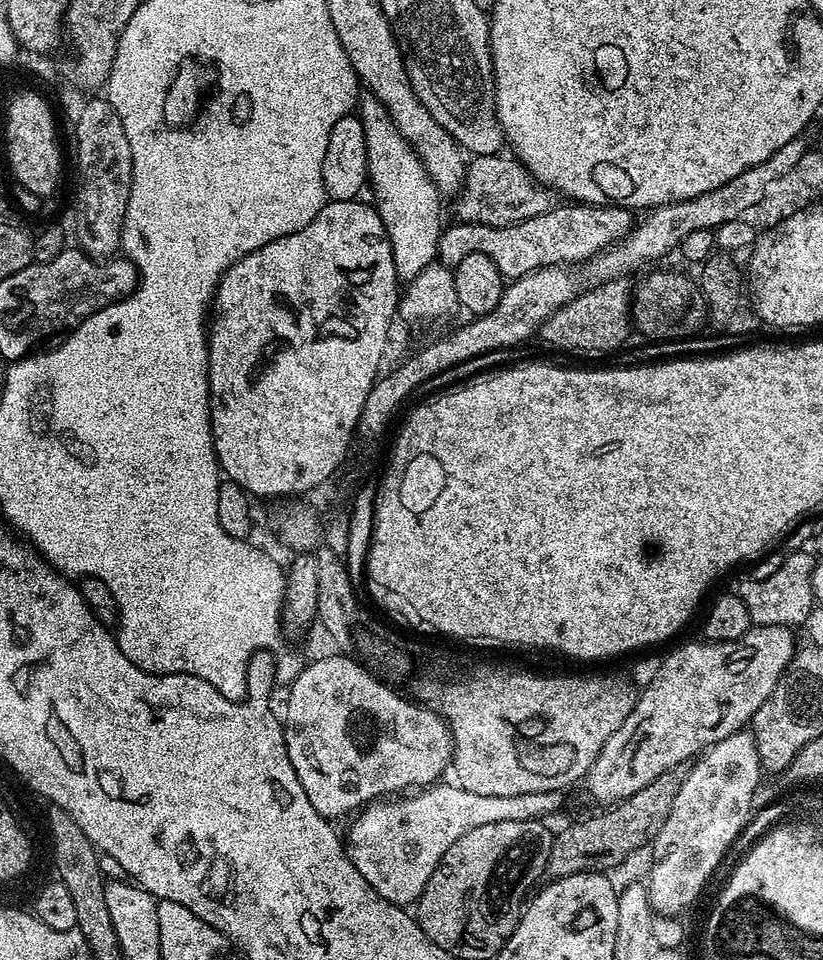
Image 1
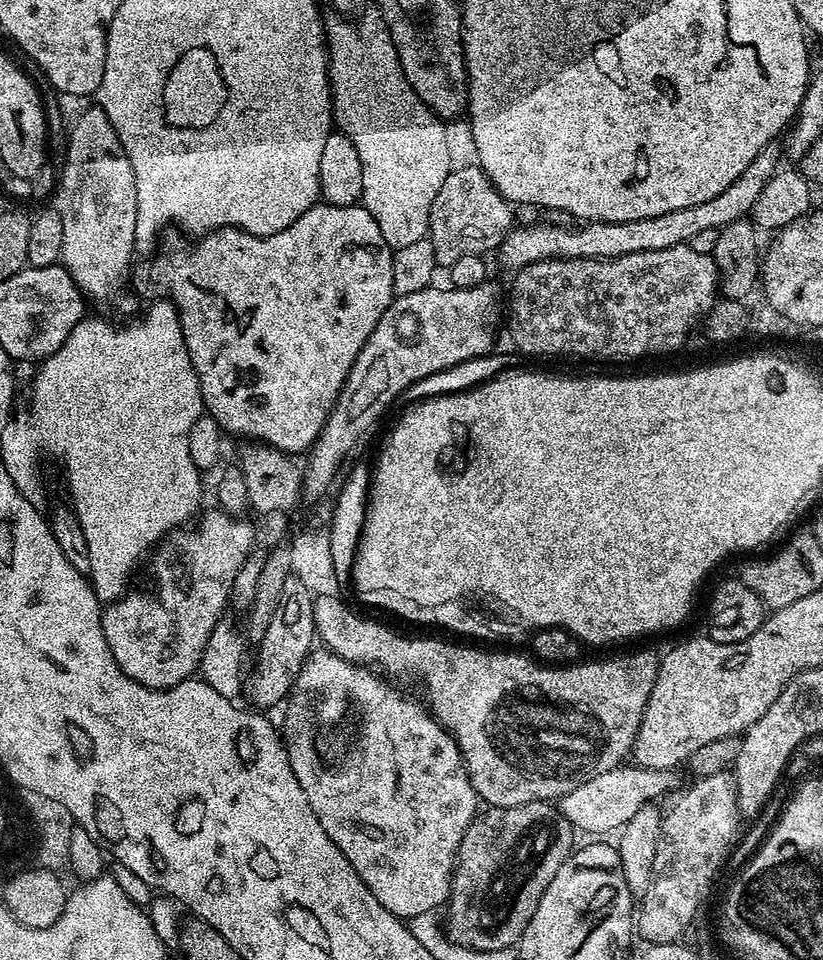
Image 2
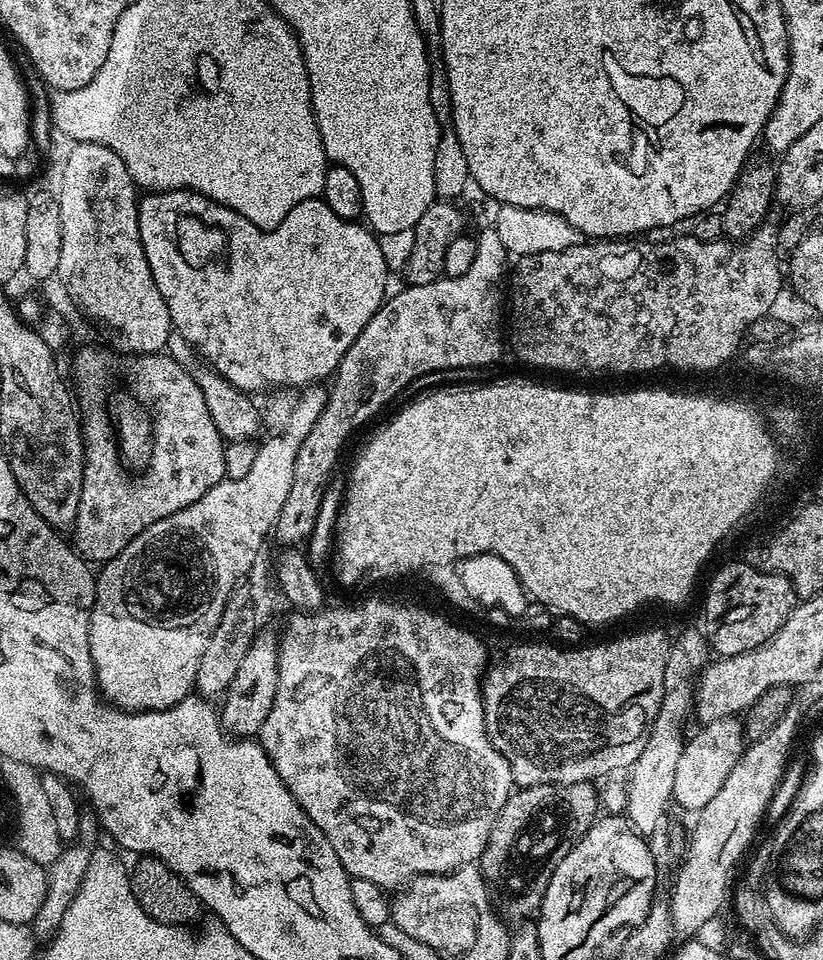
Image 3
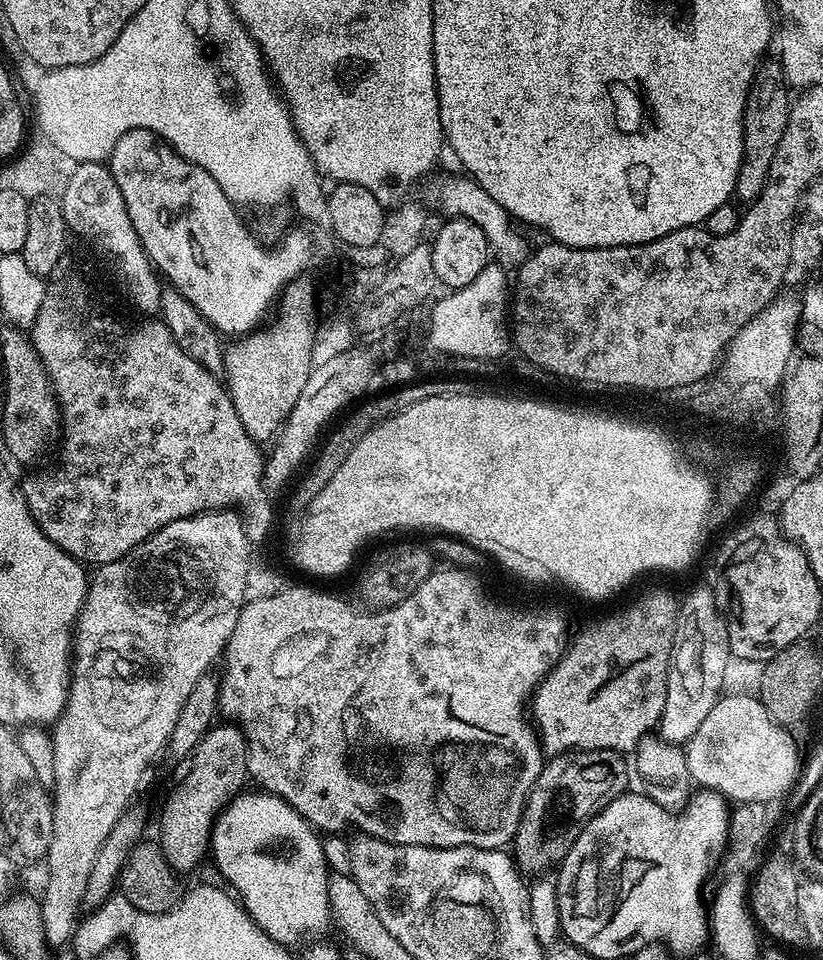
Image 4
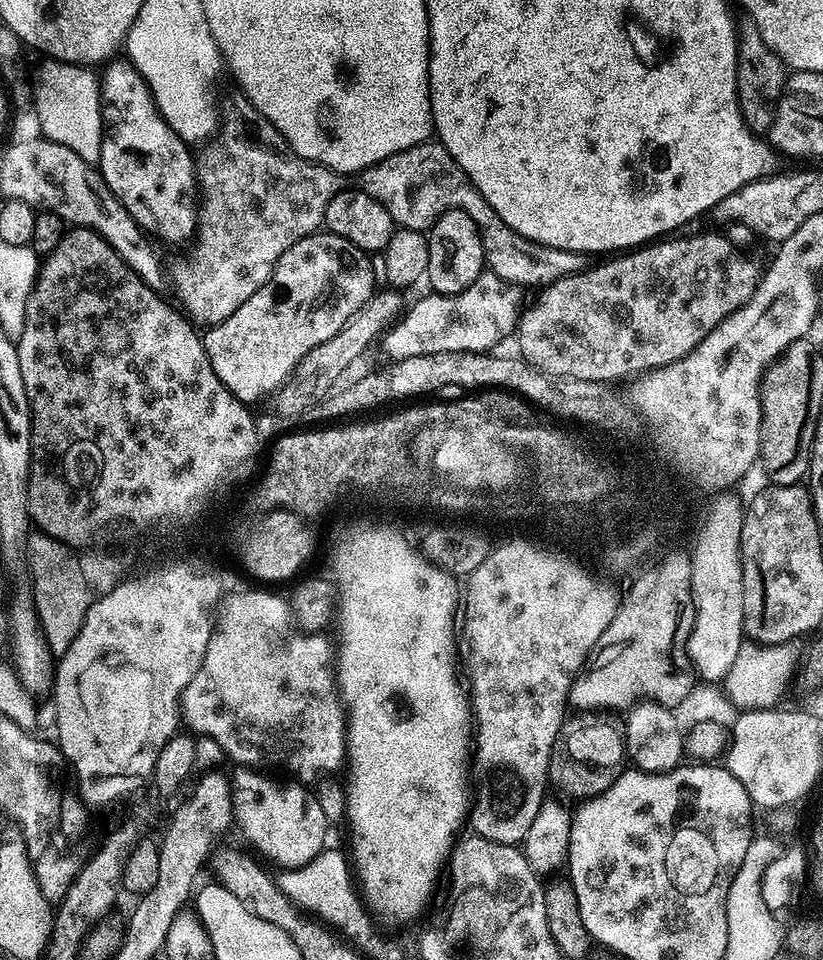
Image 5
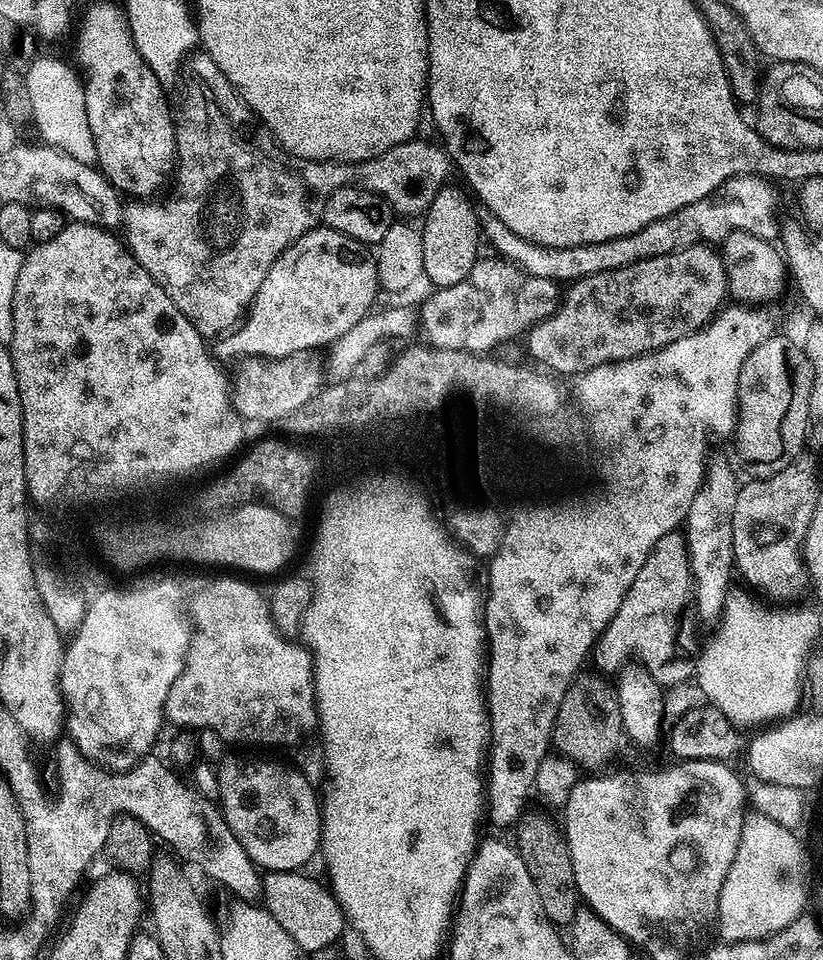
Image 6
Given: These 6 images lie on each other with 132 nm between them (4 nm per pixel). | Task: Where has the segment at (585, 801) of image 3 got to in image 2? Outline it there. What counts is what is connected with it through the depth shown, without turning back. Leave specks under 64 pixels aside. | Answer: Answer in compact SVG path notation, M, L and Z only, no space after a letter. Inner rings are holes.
M542 800L509 808L489 807L484 811L466 830L456 855L452 893L446 905L446 931L449 938L457 942L516 942L526 930L530 918L534 918L534 910L538 910L546 886L554 882L554 874L558 874L562 862L572 855L574 828L551 803Z

